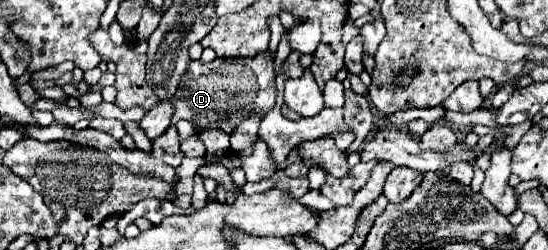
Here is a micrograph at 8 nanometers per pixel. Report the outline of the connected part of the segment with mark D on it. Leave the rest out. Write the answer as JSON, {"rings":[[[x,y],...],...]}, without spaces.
{"rings":[[[269,52],[257,54],[254,58],[215,58],[209,64],[201,60],[191,60],[185,78],[173,98],[175,112],[173,124],[179,120],[189,120],[195,126],[207,128],[221,120],[231,120],[233,124],[243,122],[249,114],[261,114],[261,118],[275,106],[275,64]]]}

